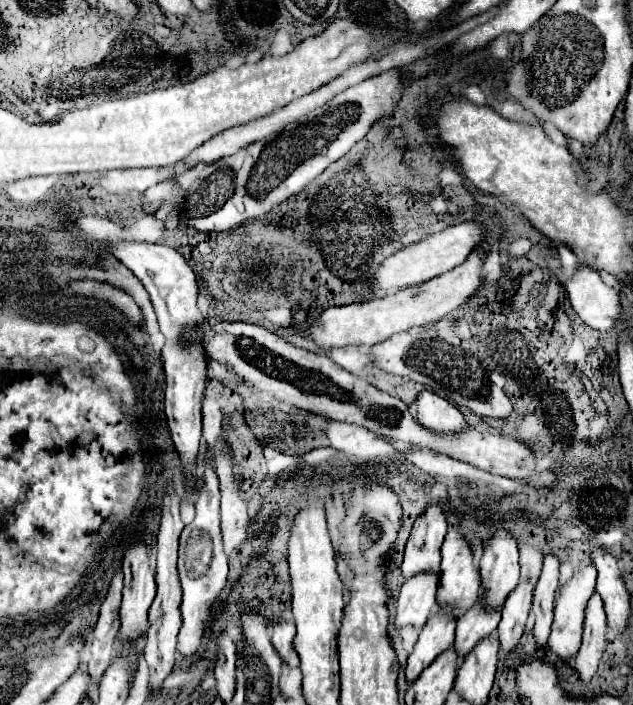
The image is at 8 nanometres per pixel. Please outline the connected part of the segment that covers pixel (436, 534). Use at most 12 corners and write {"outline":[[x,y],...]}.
{"outline":[[431,506],[413,524],[403,576],[439,574],[445,514]]}

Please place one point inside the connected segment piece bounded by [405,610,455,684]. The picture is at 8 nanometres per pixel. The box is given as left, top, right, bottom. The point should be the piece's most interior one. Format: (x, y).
(437, 635)

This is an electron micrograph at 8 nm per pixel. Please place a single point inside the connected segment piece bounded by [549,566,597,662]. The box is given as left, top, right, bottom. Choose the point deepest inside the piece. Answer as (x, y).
(570, 605)

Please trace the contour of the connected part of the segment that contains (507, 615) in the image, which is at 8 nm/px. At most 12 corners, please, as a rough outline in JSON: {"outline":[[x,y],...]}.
{"outline":[[533,584],[507,596],[499,622],[499,644],[511,652],[523,636]]}

